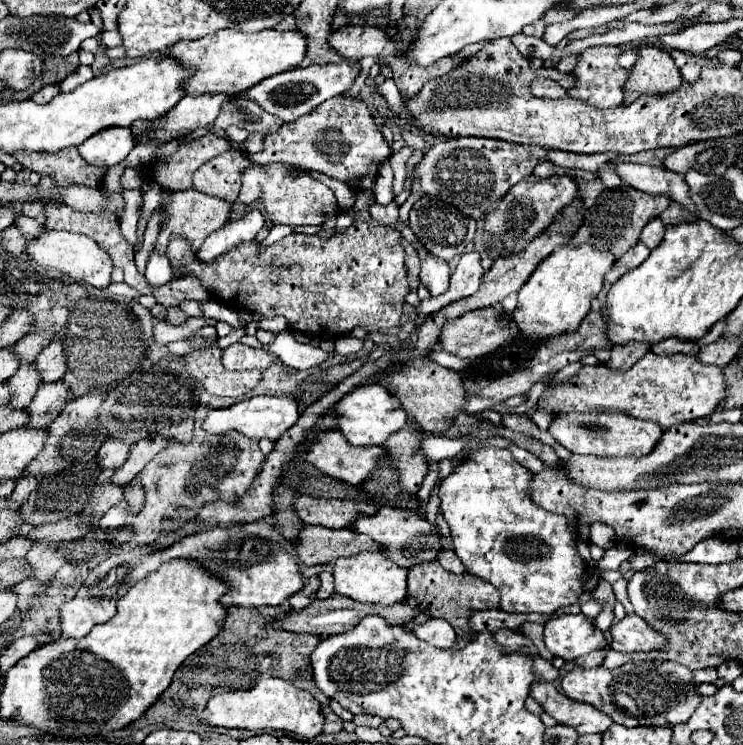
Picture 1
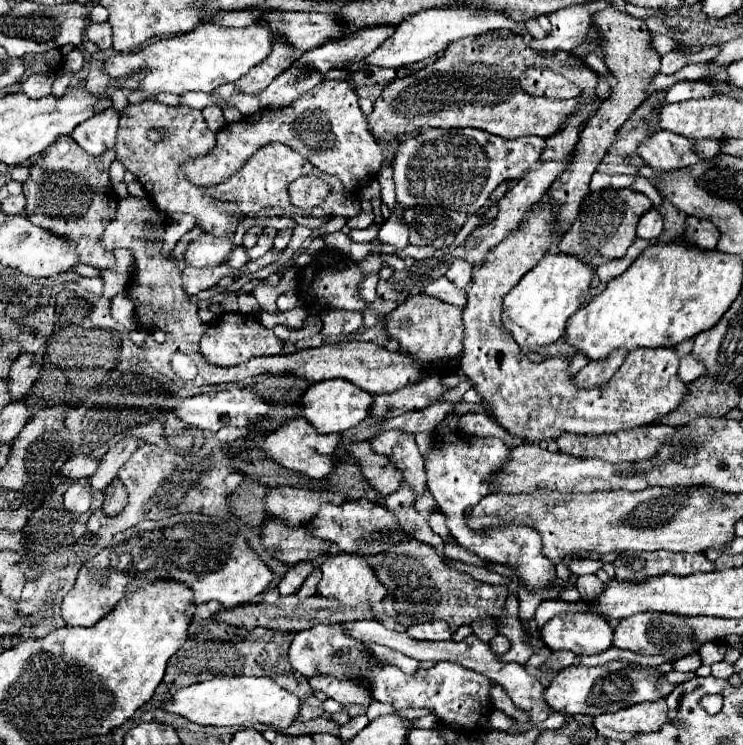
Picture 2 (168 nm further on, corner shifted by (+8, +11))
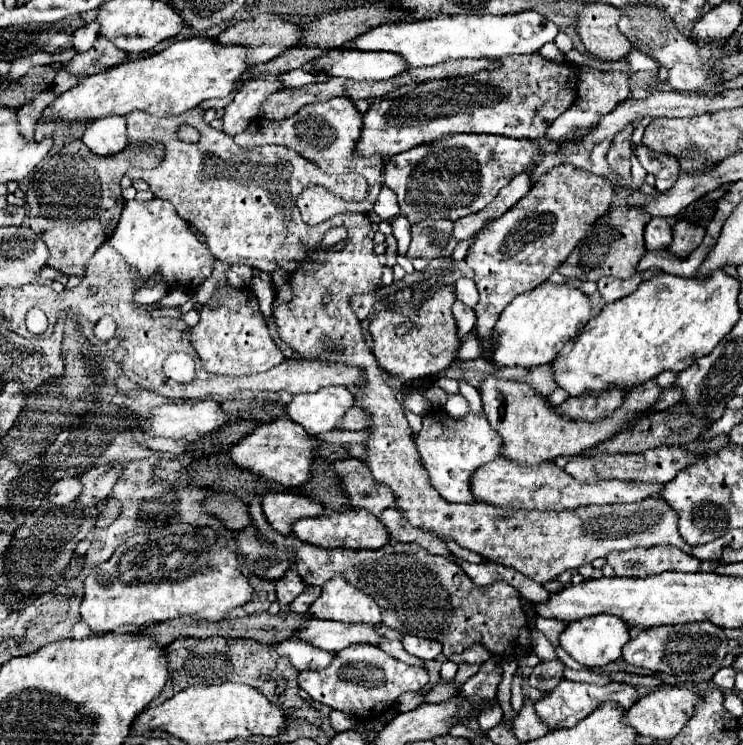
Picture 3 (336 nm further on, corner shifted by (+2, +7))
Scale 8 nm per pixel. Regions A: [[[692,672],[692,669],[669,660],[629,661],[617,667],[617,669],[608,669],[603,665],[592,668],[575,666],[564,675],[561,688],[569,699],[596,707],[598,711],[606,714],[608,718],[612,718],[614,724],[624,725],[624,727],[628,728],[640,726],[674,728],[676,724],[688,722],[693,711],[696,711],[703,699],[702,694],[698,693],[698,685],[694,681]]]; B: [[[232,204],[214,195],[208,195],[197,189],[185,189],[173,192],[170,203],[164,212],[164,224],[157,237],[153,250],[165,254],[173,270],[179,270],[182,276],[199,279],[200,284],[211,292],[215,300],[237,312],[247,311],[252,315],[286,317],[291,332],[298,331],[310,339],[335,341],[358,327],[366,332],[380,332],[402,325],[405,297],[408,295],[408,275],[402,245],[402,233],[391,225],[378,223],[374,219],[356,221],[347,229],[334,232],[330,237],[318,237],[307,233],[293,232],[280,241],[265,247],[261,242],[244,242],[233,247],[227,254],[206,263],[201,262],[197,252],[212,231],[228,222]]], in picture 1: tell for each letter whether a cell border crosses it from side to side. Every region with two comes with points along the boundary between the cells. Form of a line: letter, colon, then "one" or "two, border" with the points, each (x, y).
A: one
B: two, border (196, 252), (184, 237), (174, 234), (168, 240), (165, 254)

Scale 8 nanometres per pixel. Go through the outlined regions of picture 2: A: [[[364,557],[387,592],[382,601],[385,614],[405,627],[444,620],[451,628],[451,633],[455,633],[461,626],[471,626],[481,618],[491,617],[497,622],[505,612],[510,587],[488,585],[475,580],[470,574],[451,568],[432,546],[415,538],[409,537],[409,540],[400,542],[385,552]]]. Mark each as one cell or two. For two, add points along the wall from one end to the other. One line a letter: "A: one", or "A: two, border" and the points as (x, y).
A: one

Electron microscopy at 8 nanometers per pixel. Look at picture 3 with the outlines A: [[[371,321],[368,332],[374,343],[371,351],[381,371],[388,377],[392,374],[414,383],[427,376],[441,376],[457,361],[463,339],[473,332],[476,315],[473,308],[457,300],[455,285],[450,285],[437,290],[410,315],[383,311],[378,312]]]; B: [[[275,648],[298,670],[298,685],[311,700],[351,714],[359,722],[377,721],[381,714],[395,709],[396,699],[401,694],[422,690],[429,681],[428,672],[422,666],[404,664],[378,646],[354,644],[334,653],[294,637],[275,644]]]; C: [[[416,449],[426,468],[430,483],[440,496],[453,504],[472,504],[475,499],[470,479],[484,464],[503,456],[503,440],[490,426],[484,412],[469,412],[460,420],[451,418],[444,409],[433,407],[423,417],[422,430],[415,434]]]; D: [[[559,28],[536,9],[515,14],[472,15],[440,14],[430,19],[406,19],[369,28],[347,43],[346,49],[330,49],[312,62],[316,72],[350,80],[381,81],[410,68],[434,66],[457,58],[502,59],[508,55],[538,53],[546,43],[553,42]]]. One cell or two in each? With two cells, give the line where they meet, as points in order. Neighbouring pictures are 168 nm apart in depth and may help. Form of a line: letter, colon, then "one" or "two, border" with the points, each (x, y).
A: two, border (456, 298), (451, 304), (450, 309), (457, 325), (458, 335), (462, 339)
B: two, border (335, 653), (327, 667), (322, 669), (306, 669), (299, 672)
C: one
D: two, border (345, 49), (394, 51), (406, 61), (407, 68)

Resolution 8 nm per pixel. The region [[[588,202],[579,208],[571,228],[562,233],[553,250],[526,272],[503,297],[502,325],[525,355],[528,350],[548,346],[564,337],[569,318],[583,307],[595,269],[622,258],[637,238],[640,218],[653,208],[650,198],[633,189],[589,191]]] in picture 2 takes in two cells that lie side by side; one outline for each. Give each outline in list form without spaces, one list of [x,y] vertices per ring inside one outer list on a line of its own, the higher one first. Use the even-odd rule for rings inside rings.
[[[609,189],[596,192],[589,191],[588,202],[579,208],[578,217],[571,228],[562,233],[558,243],[554,246],[555,253],[574,255],[590,268],[610,260],[622,258],[628,248],[637,238],[637,227],[640,218],[653,208],[650,198],[633,189]]]
[[[551,250],[503,297],[502,325],[524,355],[528,350],[548,346],[564,337],[568,319],[588,298],[593,276],[595,269],[578,257]]]

